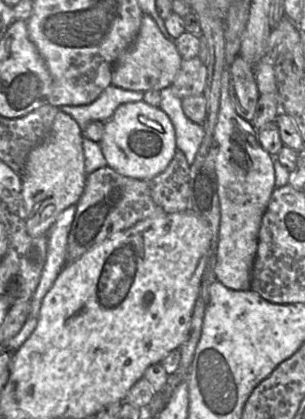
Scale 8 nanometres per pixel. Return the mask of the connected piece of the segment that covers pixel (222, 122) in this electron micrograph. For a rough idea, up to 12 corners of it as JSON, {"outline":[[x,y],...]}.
{"outline":[[221,77],[215,278],[251,289],[274,158]]}

